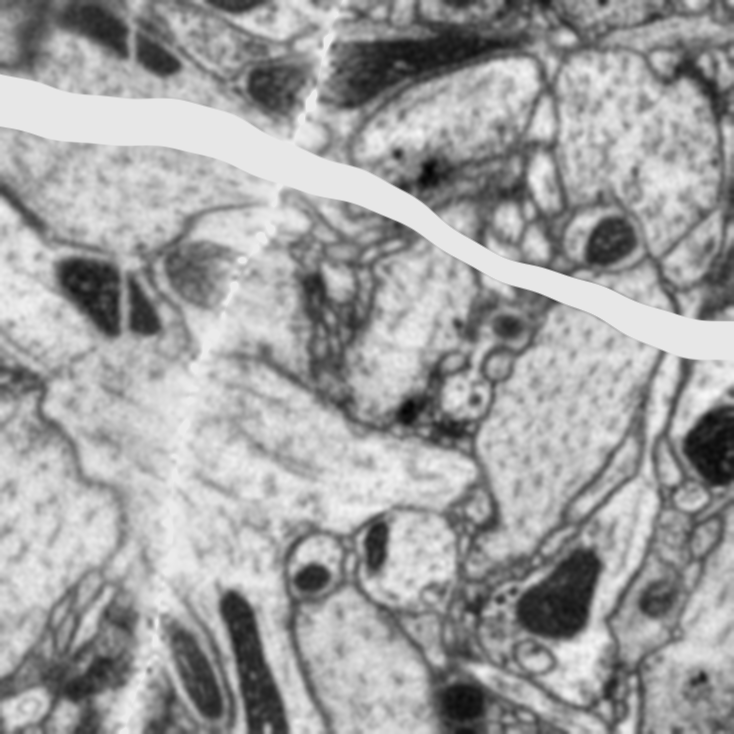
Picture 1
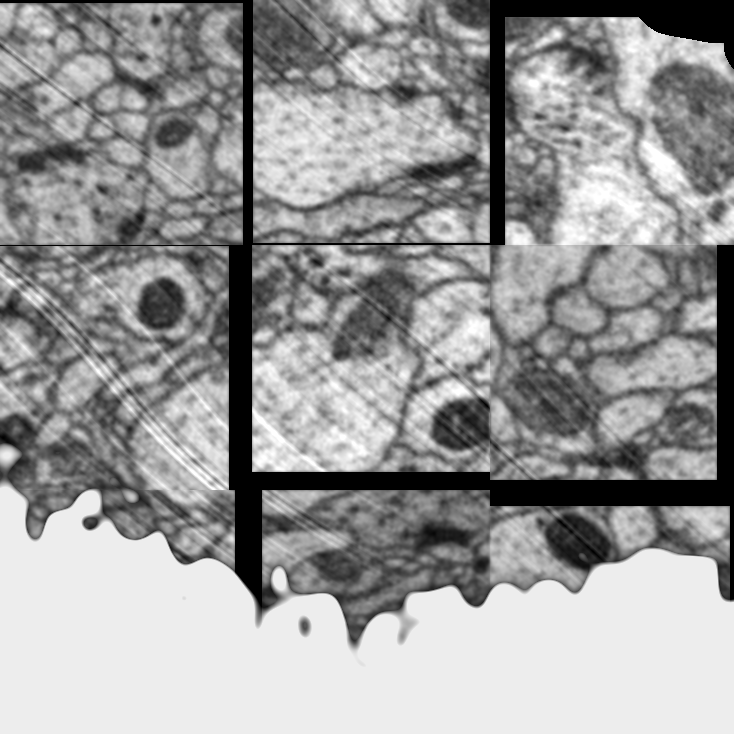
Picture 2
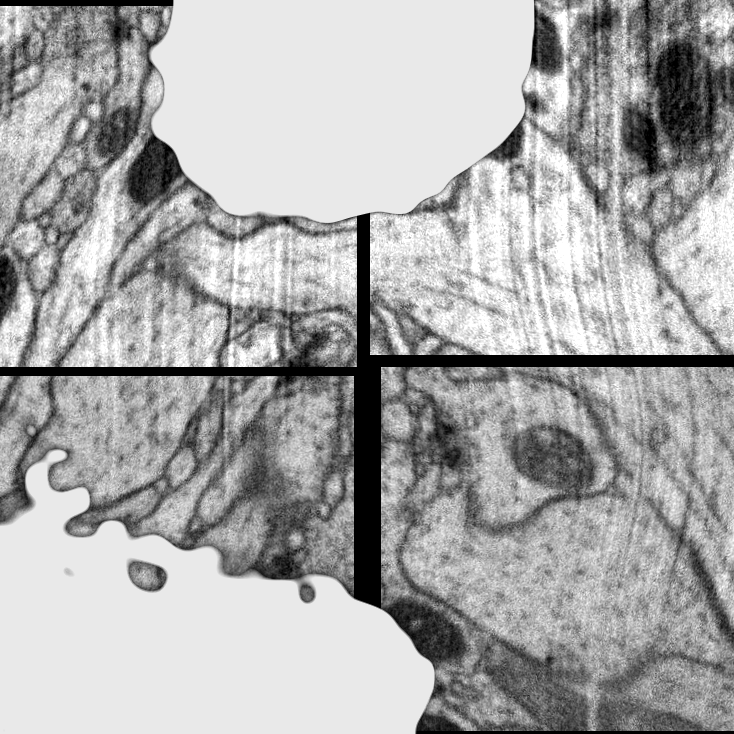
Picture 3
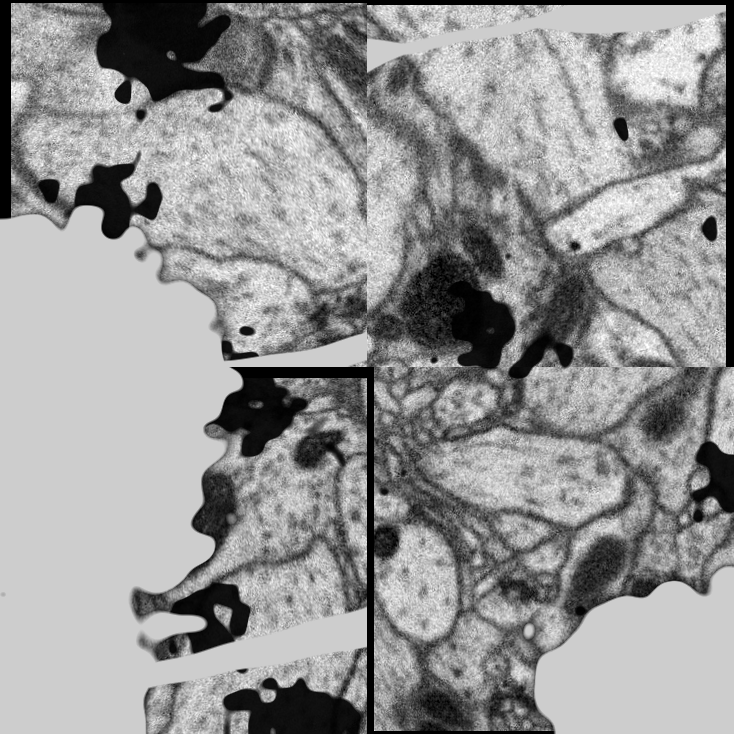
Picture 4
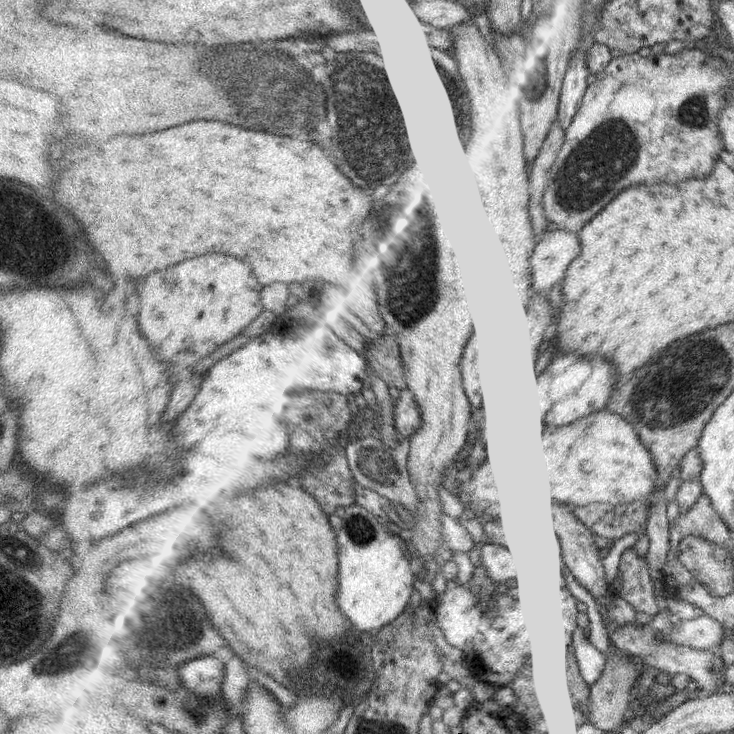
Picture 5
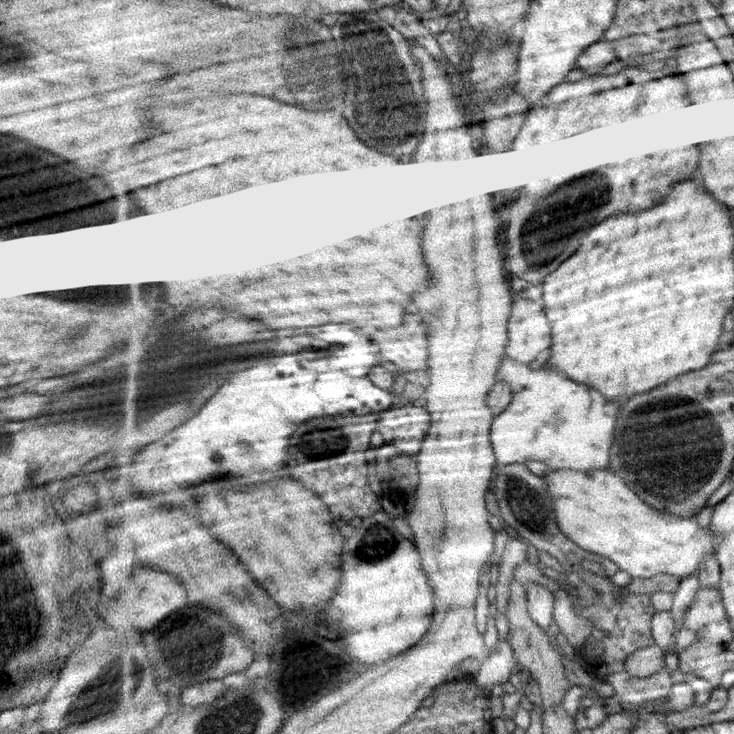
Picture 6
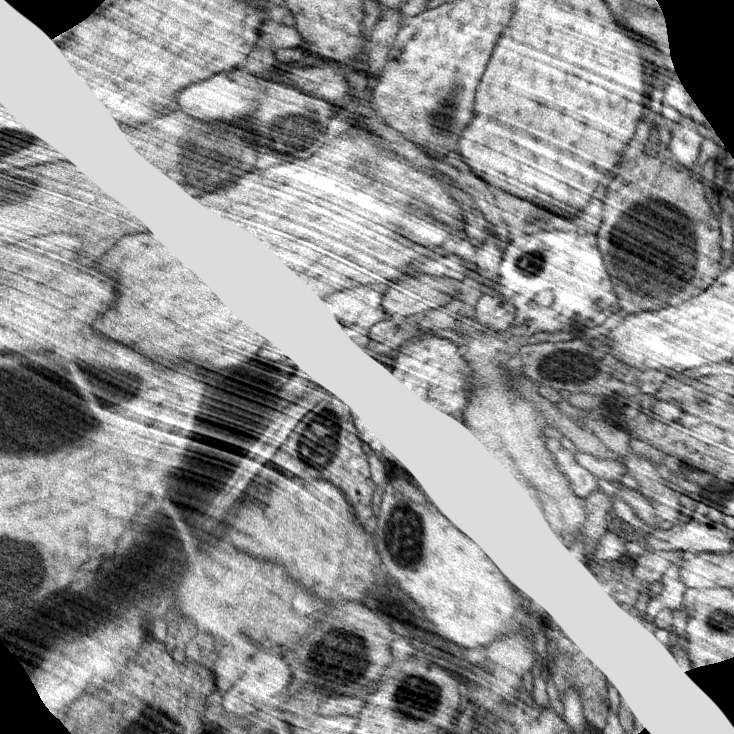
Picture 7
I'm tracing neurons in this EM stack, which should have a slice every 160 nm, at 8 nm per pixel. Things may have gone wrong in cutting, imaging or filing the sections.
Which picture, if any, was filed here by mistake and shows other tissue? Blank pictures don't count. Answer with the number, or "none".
2

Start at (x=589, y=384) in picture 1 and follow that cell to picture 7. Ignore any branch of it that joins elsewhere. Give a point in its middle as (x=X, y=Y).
(x=563, y=95)

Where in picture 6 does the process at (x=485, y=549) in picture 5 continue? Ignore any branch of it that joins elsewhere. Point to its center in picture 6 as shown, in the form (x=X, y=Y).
(x=541, y=601)

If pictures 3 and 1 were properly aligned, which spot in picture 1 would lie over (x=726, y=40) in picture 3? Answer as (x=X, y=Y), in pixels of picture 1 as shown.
(x=50, y=726)

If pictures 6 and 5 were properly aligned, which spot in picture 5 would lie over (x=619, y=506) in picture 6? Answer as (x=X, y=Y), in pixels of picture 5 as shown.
(x=618, y=447)

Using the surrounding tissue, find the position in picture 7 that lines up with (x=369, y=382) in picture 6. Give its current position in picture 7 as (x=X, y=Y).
(x=373, y=333)

